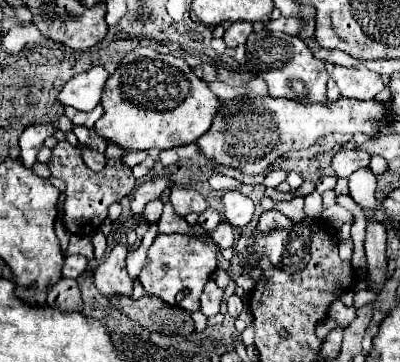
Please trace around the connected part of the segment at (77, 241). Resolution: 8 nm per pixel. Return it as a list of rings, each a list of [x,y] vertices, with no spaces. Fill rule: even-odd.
[[[71,235],[71,241],[69,241],[65,255],[77,255],[77,253],[85,255],[87,259],[93,259],[93,245],[87,235]]]

